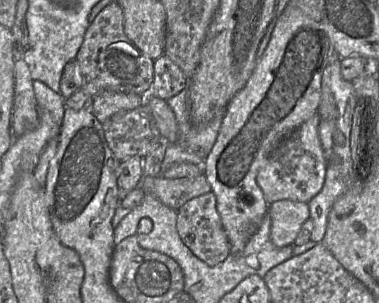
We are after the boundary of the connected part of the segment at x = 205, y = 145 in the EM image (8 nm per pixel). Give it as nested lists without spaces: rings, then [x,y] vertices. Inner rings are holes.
[[[186,89],[166,102],[177,119],[179,138],[176,143],[167,144],[160,174],[178,163],[203,165],[204,158],[216,141],[223,117],[216,118],[203,127],[192,125],[189,119]]]

